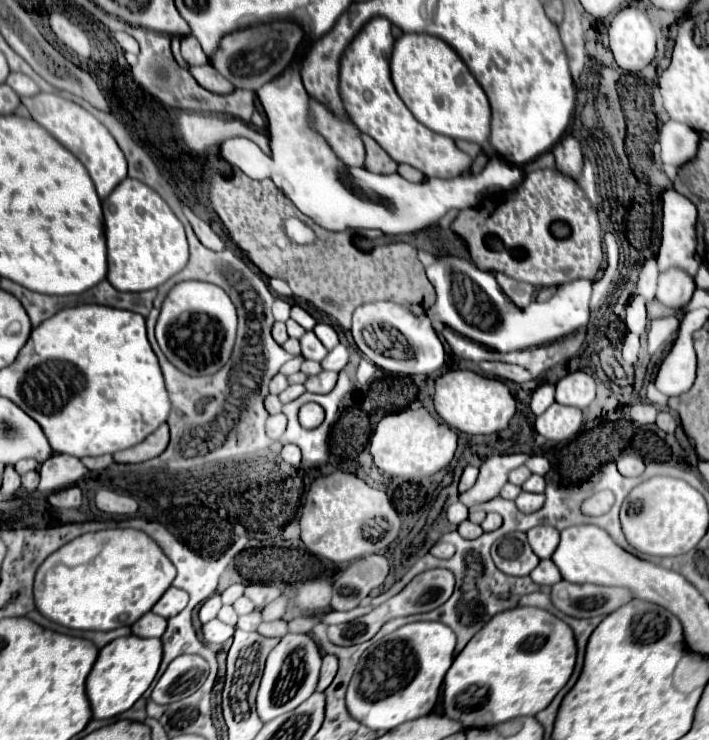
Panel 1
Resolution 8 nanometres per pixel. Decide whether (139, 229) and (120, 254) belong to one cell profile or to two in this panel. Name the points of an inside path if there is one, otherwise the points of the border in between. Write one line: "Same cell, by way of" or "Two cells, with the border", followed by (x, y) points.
Same cell, by way of (130, 242)

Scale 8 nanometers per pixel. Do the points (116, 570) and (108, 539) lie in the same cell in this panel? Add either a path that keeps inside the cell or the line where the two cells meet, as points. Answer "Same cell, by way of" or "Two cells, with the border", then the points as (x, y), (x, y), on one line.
Same cell, by way of (114, 554)

